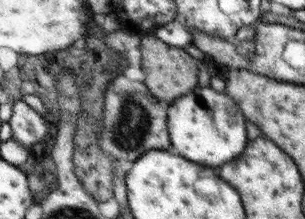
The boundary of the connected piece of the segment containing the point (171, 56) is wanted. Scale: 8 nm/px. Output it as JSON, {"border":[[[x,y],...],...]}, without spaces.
{"border":[[[153,31],[141,35],[141,71],[146,73],[145,85],[154,98],[170,104],[180,96],[198,87],[199,62],[180,47],[174,47],[158,39]]]}

